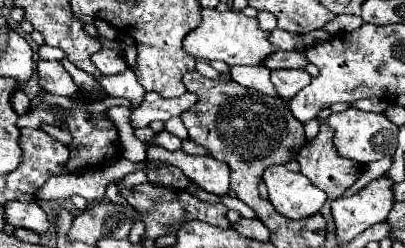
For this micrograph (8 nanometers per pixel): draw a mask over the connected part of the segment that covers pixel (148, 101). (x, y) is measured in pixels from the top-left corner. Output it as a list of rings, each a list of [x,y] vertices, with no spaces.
[[[148,92],[144,96],[142,106],[132,110],[132,126],[142,128],[154,120],[166,122],[172,116],[180,116],[194,104],[196,104],[196,96],[192,92],[186,92],[186,94],[182,94],[178,98],[170,98],[170,100],[162,100],[162,96],[158,96],[158,92]]]

